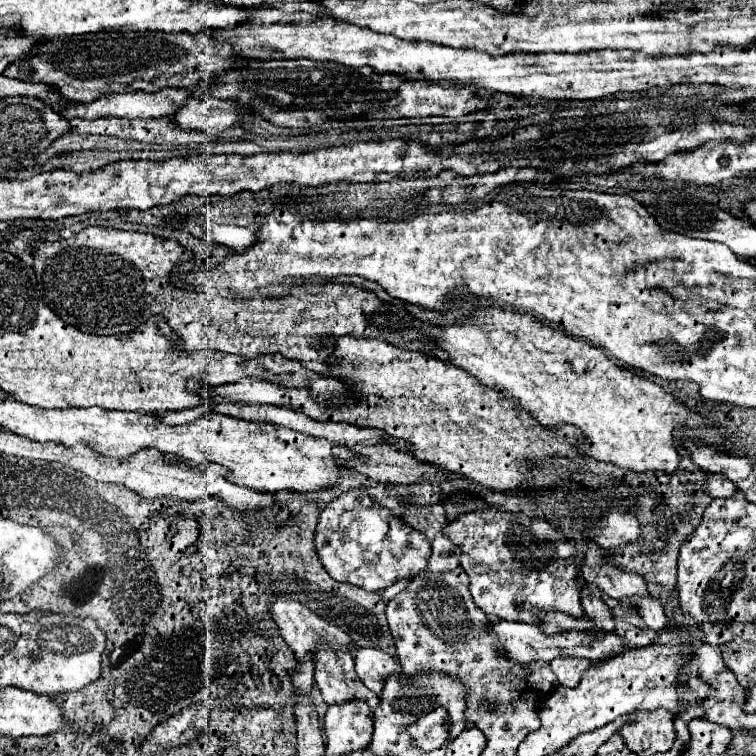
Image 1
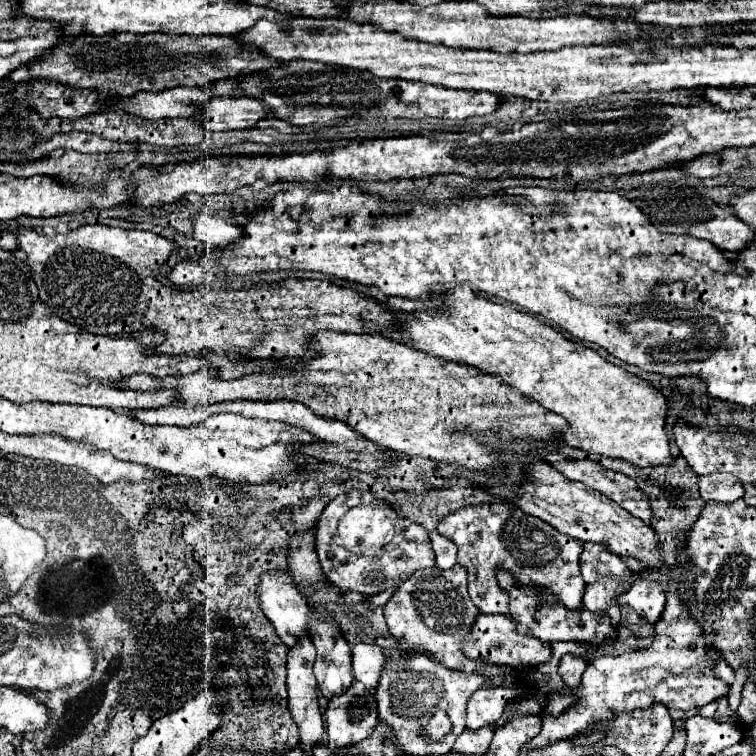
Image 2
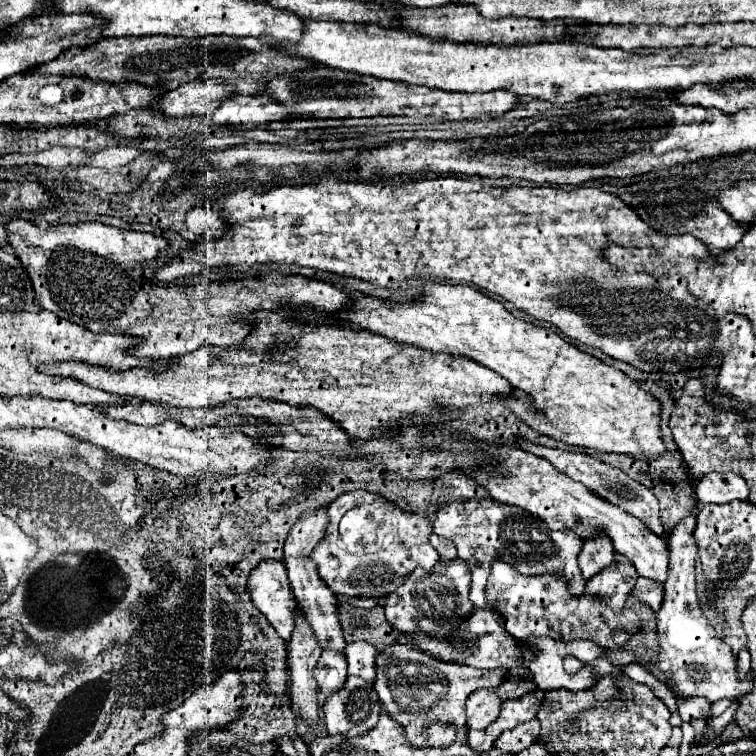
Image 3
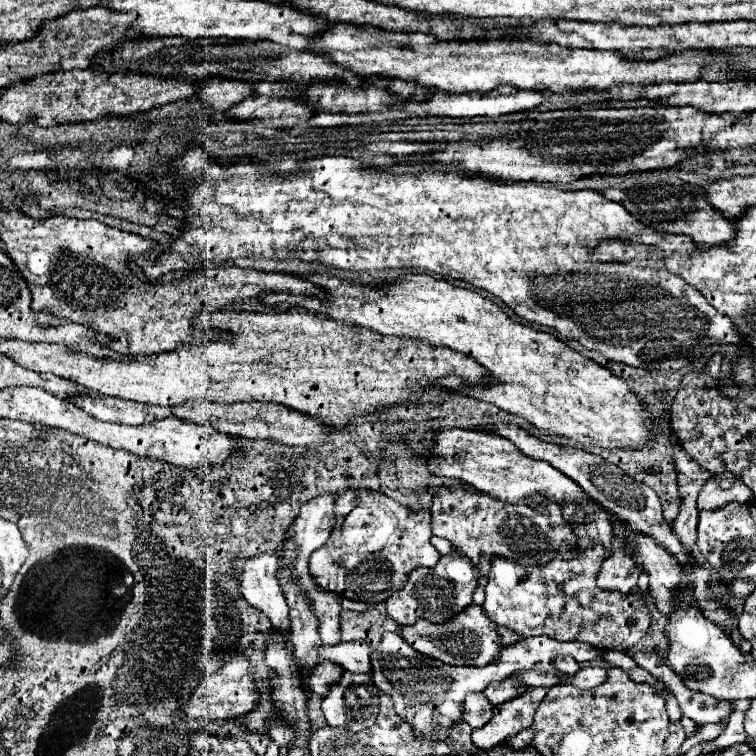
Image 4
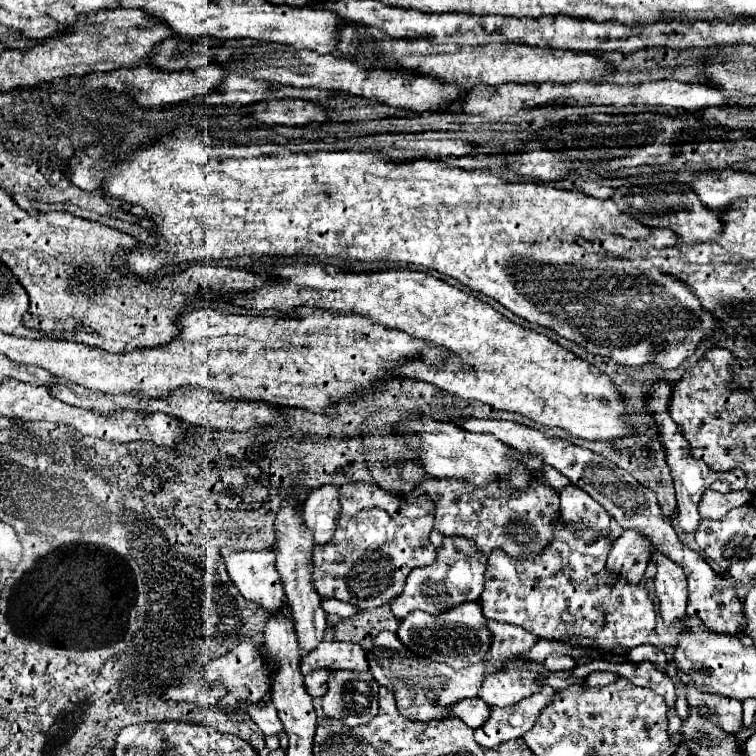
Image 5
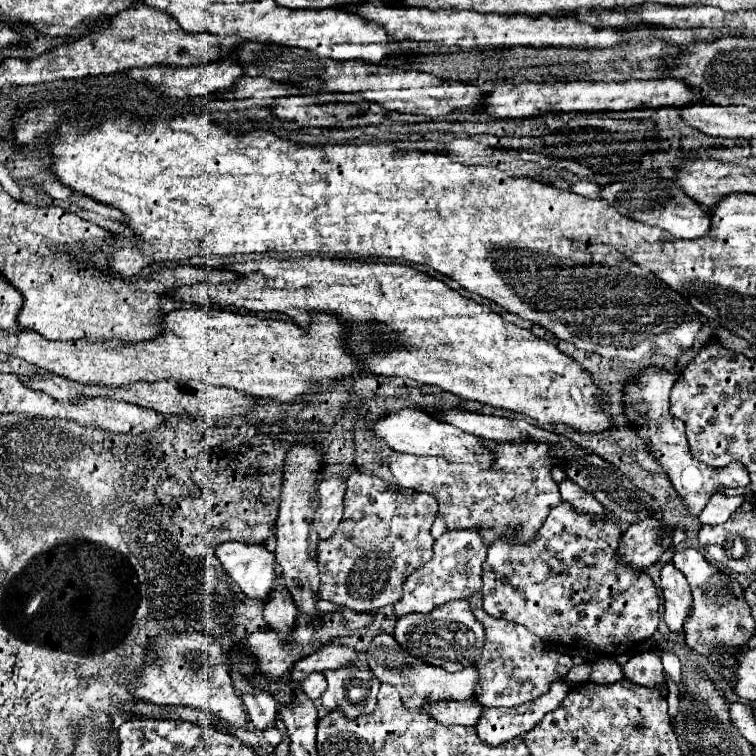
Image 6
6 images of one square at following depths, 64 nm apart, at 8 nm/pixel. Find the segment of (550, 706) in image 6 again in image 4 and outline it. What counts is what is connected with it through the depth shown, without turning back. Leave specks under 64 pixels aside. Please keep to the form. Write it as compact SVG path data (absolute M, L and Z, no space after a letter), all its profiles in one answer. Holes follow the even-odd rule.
M547 687L531 688L516 700L510 700L508 704L500 704L500 708L494 708L492 720L484 728L472 732L472 742L478 748L488 750L494 748L496 744L502 744L506 738L526 730L532 724L534 714L548 689Z

